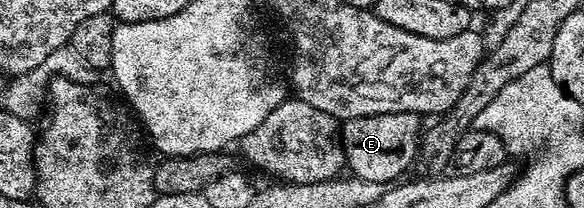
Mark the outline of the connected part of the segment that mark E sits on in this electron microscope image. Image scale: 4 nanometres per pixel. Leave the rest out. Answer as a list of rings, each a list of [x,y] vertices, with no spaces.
[[[387,113],[343,122],[344,160],[347,168],[352,168],[351,176],[361,181],[373,181],[382,187],[399,182],[400,173],[411,170],[416,160],[422,132],[420,121],[414,113]]]

